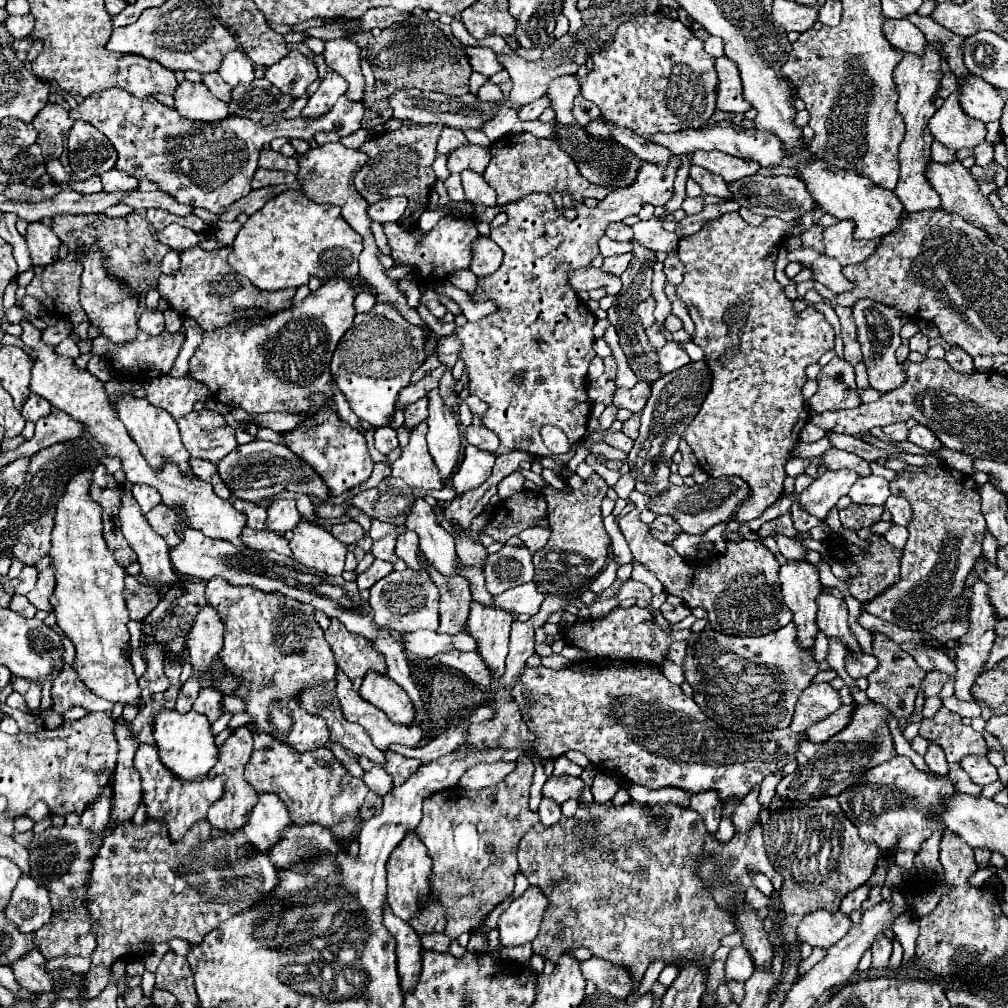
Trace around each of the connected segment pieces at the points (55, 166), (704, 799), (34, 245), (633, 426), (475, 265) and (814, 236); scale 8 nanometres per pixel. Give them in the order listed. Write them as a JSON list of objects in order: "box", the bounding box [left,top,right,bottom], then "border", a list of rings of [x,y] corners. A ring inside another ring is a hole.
[{"box":[47,161,73,185],"border":[[[51,161],[51,163],[47,165],[47,173],[51,175],[53,181],[59,181],[59,183],[67,183],[67,185],[69,185],[69,181],[73,181],[73,177],[63,171],[63,165],[61,165],[59,161],[55,161],[55,163]]]},{"box":[691,791,721,833],"border":[[[701,791],[699,795],[691,795],[691,809],[695,809],[705,825],[709,833],[717,831],[717,825],[721,821],[721,803],[719,803],[719,795],[715,795],[715,791]]]},{"box":[27,221,61,265],"border":[[[37,221],[29,223],[27,227],[27,245],[33,265],[49,265],[57,261],[61,241],[55,235],[55,231],[51,231],[51,227]]]},{"box":[621,413,641,439],"border":[[[633,413],[633,417],[623,423],[623,429],[621,429],[621,431],[623,431],[625,435],[629,435],[631,439],[637,437],[637,431],[639,431],[639,417],[641,417],[641,413]]]},{"box":[469,237,503,279],"border":[[[479,237],[473,243],[473,251],[475,251],[475,257],[473,257],[469,269],[479,279],[483,279],[485,275],[493,275],[499,269],[501,259],[503,259],[503,251],[489,237]]]},{"box":[799,225,825,253],"border":[[[811,225],[811,229],[807,229],[807,231],[803,231],[801,235],[799,235],[799,239],[803,241],[803,245],[805,247],[811,247],[811,249],[817,249],[819,253],[823,253],[825,251],[825,247],[823,247],[823,243],[821,243],[821,233],[823,233],[823,225]]]}]

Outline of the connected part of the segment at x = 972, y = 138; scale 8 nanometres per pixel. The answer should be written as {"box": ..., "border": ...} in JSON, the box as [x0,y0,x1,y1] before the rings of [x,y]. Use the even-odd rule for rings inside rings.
{"box":[929,91,985,151],"border":[[[959,91],[951,93],[941,109],[929,121],[931,135],[941,141],[945,147],[957,151],[961,147],[975,147],[985,139],[985,123],[965,115],[959,103]]]}

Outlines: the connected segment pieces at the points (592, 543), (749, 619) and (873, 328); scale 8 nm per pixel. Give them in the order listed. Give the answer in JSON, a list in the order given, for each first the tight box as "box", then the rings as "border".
[{"box":[533,475,611,597],"border":[[[599,475],[589,477],[577,491],[563,493],[557,489],[543,489],[549,509],[547,519],[551,525],[551,537],[547,545],[535,551],[533,565],[535,579],[547,593],[555,593],[559,597],[577,597],[589,589],[591,581],[605,567],[611,543],[609,535],[605,533],[599,507],[607,489],[609,485]]]},{"box":[617,491,793,637],"border":[[[631,491],[629,499],[635,503],[627,515],[619,517],[617,523],[635,561],[641,561],[655,577],[663,583],[665,593],[679,597],[691,609],[701,607],[709,613],[709,627],[723,635],[759,637],[785,627],[793,613],[783,603],[779,583],[779,563],[775,555],[759,541],[727,543],[725,553],[711,553],[707,559],[683,559],[679,553],[651,535],[647,523],[641,521],[641,511],[647,509],[649,495]]]},{"box":[853,299,909,393],"border":[[[859,299],[853,305],[853,319],[857,325],[857,341],[859,341],[861,351],[863,351],[863,363],[865,363],[867,373],[869,373],[869,385],[875,387],[879,393],[893,391],[895,387],[899,387],[905,381],[905,371],[903,371],[903,365],[897,363],[897,359],[895,359],[895,351],[901,343],[899,331],[909,321],[909,317],[903,315],[895,307],[875,303],[873,299],[869,299],[869,301]]]}]

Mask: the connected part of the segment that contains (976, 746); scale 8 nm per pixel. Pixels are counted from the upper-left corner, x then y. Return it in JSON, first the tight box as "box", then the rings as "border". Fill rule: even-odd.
{"box":[919,707,989,795],"border":[[[941,707],[933,719],[921,721],[919,735],[925,737],[927,741],[935,741],[943,747],[943,751],[947,755],[947,763],[951,767],[949,775],[951,775],[951,779],[959,779],[957,787],[961,789],[961,793],[981,795],[983,789],[979,785],[973,785],[969,781],[969,777],[965,775],[965,771],[959,769],[961,757],[965,757],[969,753],[987,755],[989,747],[981,733],[973,731],[971,727],[961,725],[961,717],[957,713]]]}

